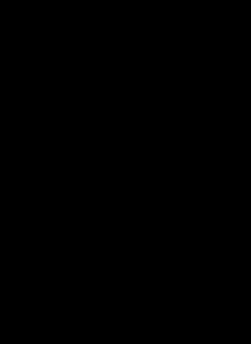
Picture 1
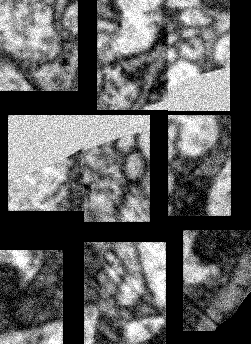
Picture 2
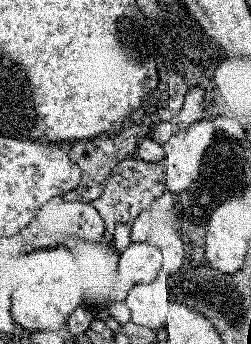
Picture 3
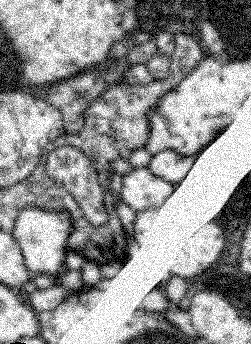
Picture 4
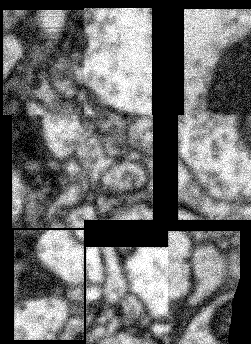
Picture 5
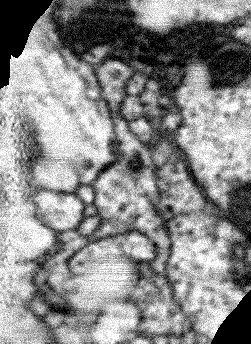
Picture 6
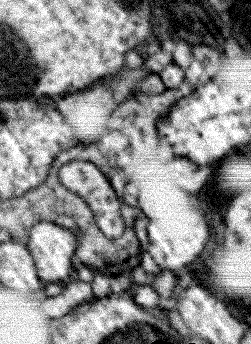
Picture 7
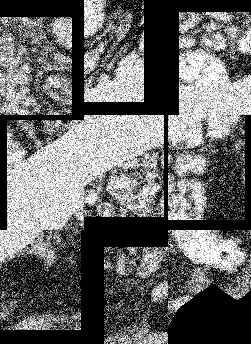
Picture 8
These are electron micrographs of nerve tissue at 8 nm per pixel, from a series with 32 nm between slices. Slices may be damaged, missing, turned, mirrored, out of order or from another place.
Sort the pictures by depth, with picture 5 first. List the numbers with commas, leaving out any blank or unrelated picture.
5, 3, 2, 8, 4, 7, 6

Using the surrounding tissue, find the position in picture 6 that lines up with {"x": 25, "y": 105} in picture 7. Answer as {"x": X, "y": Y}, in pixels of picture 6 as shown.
{"x": 226, "y": 226}

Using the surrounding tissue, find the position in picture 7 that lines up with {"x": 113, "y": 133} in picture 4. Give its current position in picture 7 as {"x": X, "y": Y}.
{"x": 131, "y": 147}

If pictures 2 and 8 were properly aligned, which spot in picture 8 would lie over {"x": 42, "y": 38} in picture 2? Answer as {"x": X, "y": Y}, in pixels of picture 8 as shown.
{"x": 21, "y": 105}

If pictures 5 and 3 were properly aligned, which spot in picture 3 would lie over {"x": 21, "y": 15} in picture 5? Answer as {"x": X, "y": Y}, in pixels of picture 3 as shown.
{"x": 218, "y": 41}

